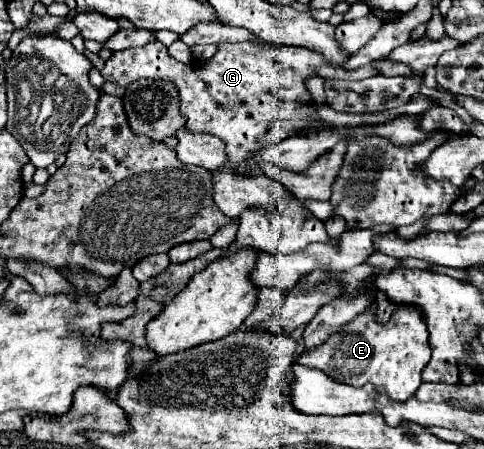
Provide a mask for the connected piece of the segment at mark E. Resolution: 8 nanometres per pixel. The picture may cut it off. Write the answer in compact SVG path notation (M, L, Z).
M401 305L385 325L375 323L371 311L357 315L339 333L331 335L327 343L299 355L297 359L305 367L319 367L339 383L349 383L353 387L373 383L379 395L403 401L413 397L421 385L421 369L431 359L431 347L421 313L413 305Z

